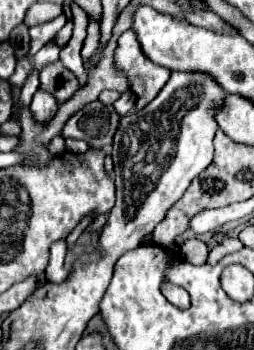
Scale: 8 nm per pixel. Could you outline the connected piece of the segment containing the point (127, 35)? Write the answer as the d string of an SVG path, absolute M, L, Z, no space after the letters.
M126 30L122 34L122 38L118 40L118 48L114 52L114 64L120 72L124 72L130 92L138 92L136 96L140 110L168 82L170 72L148 62L146 56L140 52L140 44L136 44L134 38L136 36L132 36L132 30Z

